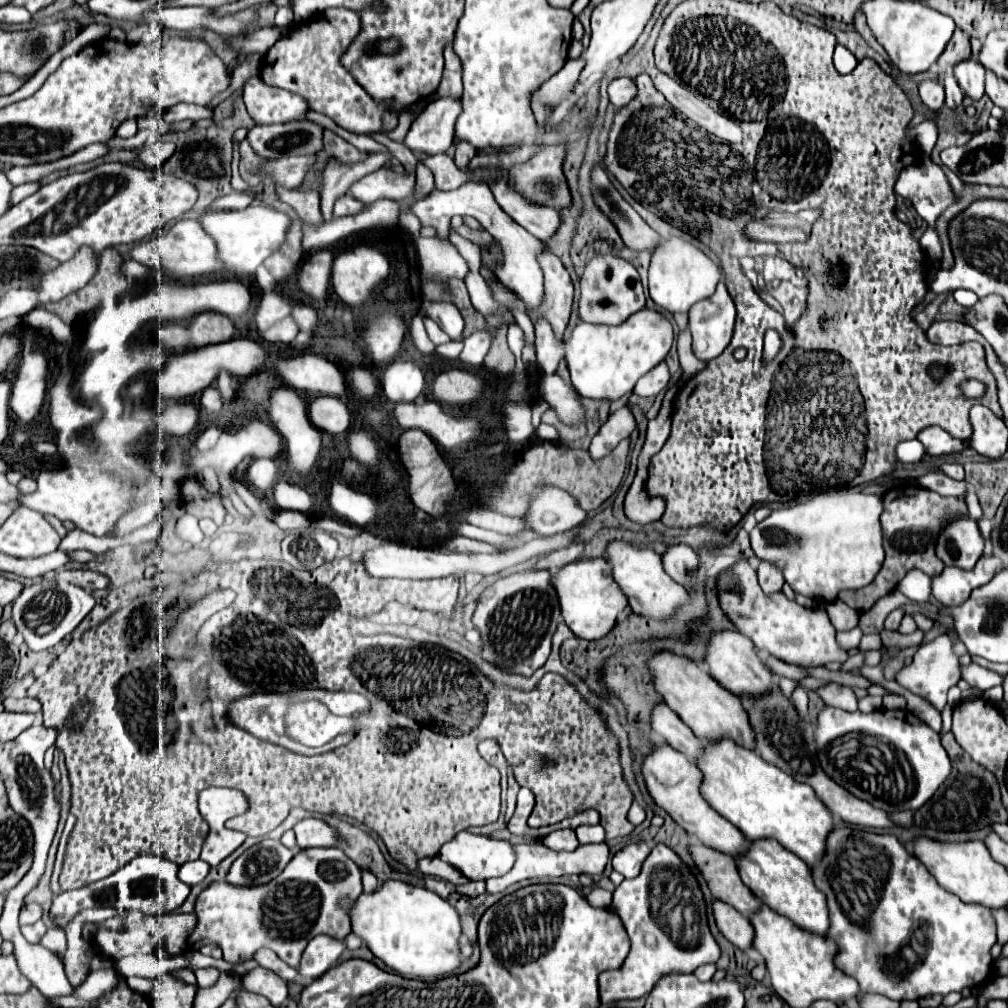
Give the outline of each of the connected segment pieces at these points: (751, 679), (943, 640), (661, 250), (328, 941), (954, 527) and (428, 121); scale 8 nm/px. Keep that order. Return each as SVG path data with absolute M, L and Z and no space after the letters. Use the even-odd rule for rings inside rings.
M712 630L708 632L706 638L706 652L704 652L704 664L708 666L708 672L730 692L734 692L736 696L748 694L748 696L760 696L764 692L768 692L768 688L780 686L782 692L786 696L792 694L796 680L790 678L780 678L778 682L774 682L774 676L770 674L770 670L766 668L766 664L758 658L752 640L748 640L744 634L740 634L738 630Z
M942 634L942 636L938 636L936 640L932 640L928 644L920 644L918 652L912 658L912 664L908 664L900 672L896 672L894 680L902 688L910 690L916 696L926 698L938 710L942 710L944 704L946 704L946 692L948 692L948 688L954 686L954 684L958 684L958 680L960 680L960 662L958 662L958 656L952 650L950 636Z
M678 236L662 240L652 252L652 262L648 270L648 288L652 300L664 310L688 312L692 304L714 294L718 280L720 280L718 266L700 248Z
M314 936L308 946L302 952L300 964L298 964L298 974L306 976L306 978L318 978L322 976L328 968L332 968L340 954L344 952L344 942L332 938L332 936Z
M962 518L944 528L938 536L936 554L946 566L972 568L984 550L984 538L974 520Z
M438 98L424 108L424 114L414 120L404 144L410 150L424 154L440 154L452 146L454 124L460 112L460 102Z

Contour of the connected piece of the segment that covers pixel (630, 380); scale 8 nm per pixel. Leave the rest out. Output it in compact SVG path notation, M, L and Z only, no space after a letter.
M642 308L618 326L580 322L568 344L566 362L574 388L586 398L616 400L632 392L638 378L666 358L672 346L672 324L660 312Z

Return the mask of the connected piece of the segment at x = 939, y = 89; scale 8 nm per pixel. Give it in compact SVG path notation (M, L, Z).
M926 80L920 84L920 98L930 112L938 112L944 106L944 86L936 80Z

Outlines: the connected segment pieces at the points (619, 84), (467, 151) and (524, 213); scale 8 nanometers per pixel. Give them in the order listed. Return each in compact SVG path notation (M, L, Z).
M616 78L608 86L608 94L610 94L610 102L620 110L630 100L634 100L634 96L636 96L636 84L634 84L632 78Z
M454 140L454 142L456 142L456 156L454 156L456 166L466 170L468 162L476 156L476 148L470 142L466 142L466 140Z
M502 178L494 180L490 188L492 188L492 194L494 194L496 202L500 204L500 208L538 240L542 240L542 242L550 240L556 234L556 230L560 228L562 216L558 210L530 204L518 192L508 188L506 180L502 180Z

